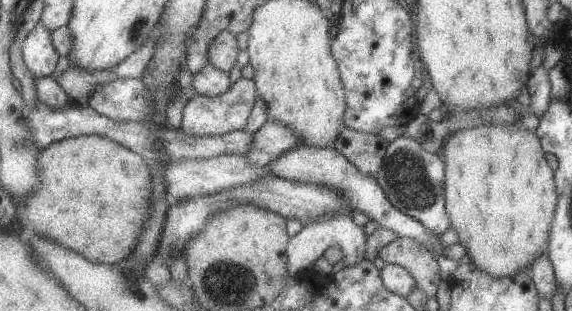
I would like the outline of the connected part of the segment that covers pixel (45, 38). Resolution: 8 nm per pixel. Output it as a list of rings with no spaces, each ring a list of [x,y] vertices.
[[[39,20],[21,44],[23,62],[35,78],[49,78],[57,64],[57,50],[53,48],[51,30]]]

